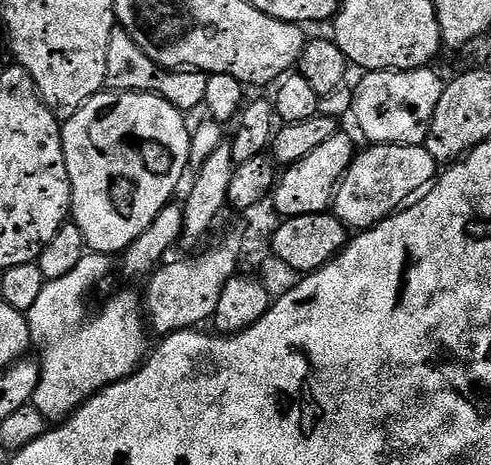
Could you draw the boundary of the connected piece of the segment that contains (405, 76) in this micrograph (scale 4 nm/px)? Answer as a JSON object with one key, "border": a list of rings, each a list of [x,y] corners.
{"border":[[[433,68],[365,72],[354,87],[352,117],[371,144],[418,146],[427,142],[434,111],[442,97],[445,80]]]}

